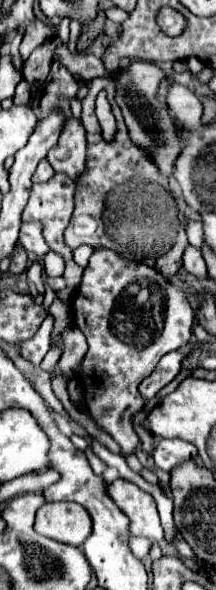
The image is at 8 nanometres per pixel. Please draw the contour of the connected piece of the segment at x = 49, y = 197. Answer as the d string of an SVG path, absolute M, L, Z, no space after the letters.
M54 173L52 179L48 179L48 183L32 185L30 199L28 199L28 205L24 207L22 221L38 221L38 223L42 223L42 235L44 235L44 241L48 243L50 251L54 251L54 253L64 257L64 263L66 263L66 271L64 271L66 285L70 289L76 289L80 285L84 269L74 263L72 249L64 243L64 231L68 227L72 211L74 211L74 181L68 175L64 175L64 173Z

